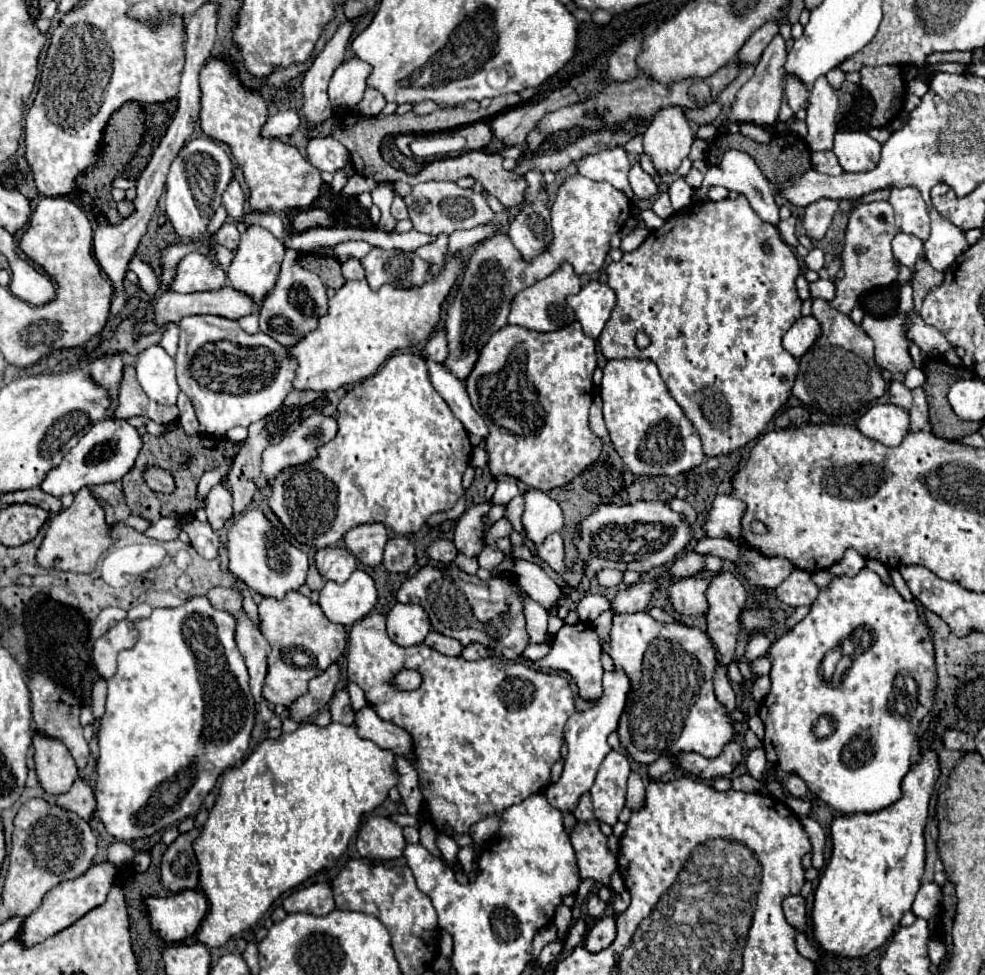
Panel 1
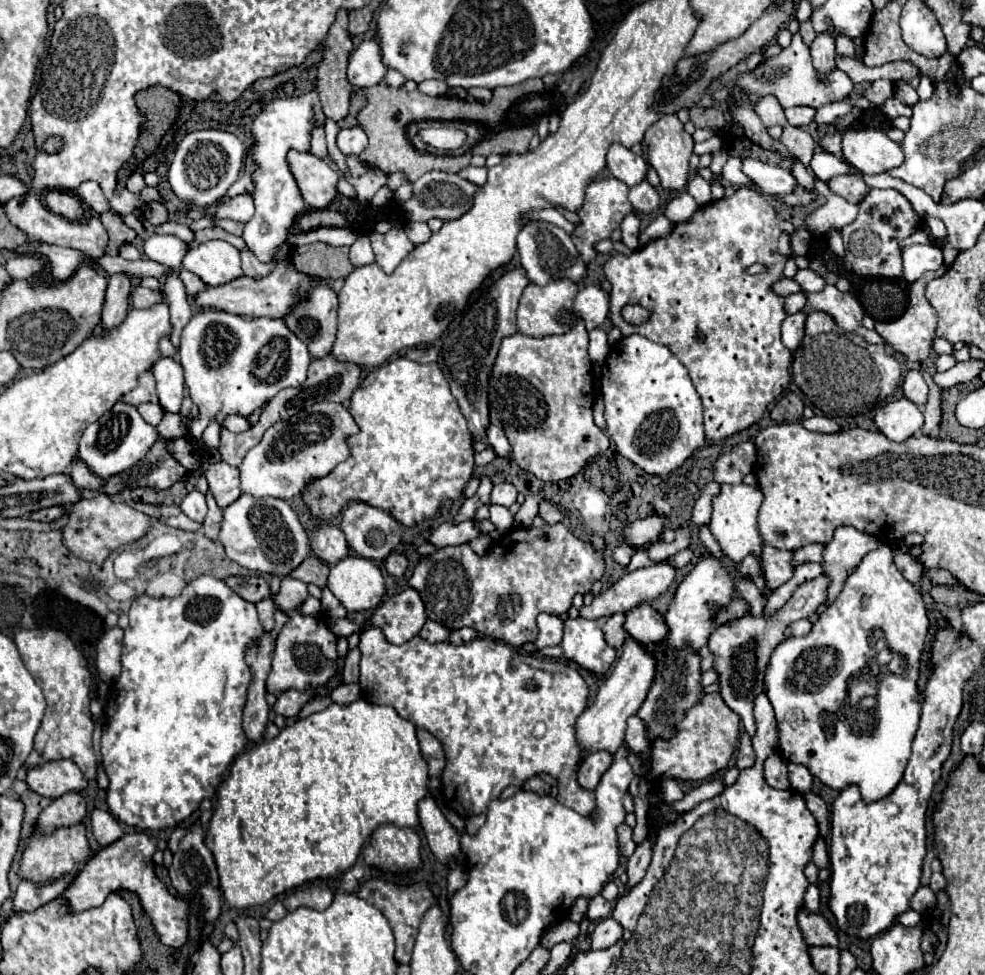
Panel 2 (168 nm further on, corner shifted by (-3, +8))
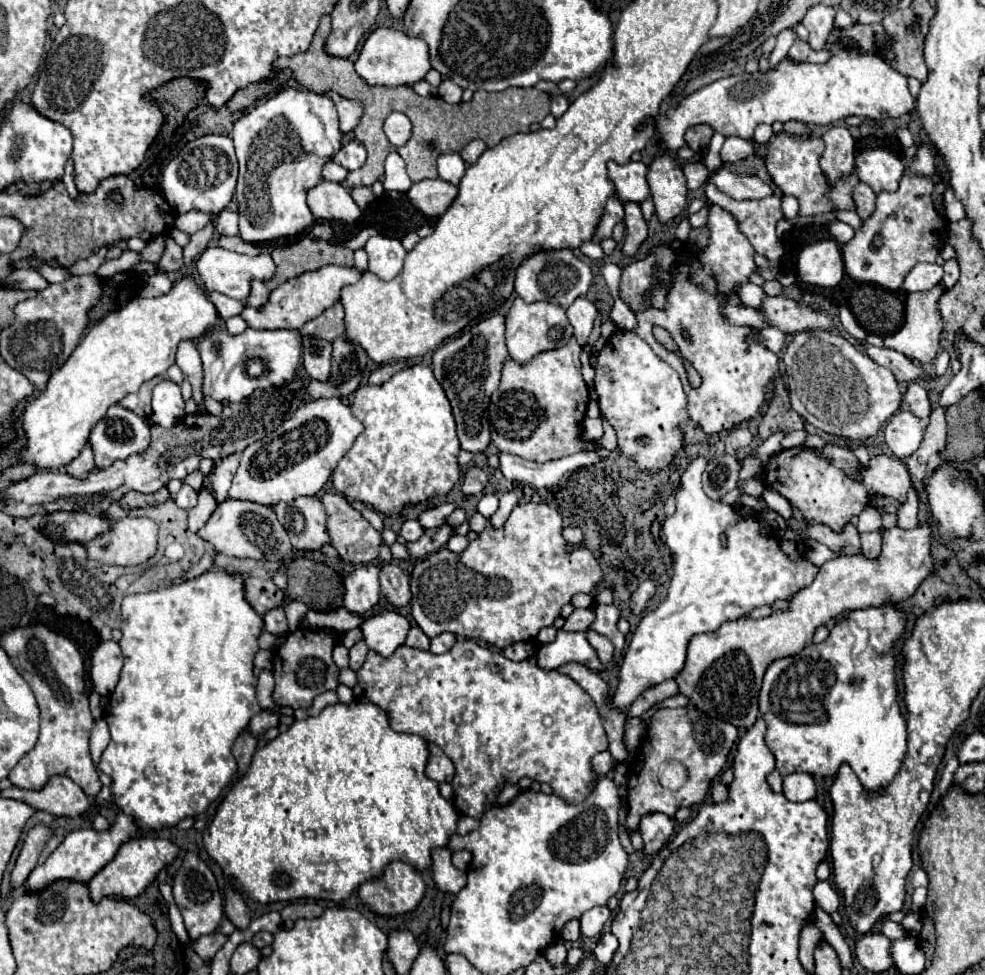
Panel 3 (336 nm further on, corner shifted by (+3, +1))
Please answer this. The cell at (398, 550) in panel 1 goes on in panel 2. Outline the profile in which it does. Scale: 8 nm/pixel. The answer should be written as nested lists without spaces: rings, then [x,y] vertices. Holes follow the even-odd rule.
[[[394,552],[394,554],[390,554],[390,556],[386,558],[386,562],[384,562],[384,568],[386,568],[386,572],[388,572],[390,576],[396,576],[396,578],[400,578],[400,576],[404,576],[404,574],[406,574],[408,560],[406,560],[402,554]]]

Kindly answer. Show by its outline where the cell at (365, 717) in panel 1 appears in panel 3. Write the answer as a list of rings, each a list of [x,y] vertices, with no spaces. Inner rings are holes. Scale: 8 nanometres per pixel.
[[[428,743],[428,765],[426,765],[426,777],[432,781],[452,781],[454,777],[454,765],[448,757],[444,757],[442,749],[438,745]]]

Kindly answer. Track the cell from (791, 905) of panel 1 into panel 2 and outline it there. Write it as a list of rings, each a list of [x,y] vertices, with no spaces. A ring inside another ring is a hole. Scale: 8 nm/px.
[[[802,910],[798,916],[798,926],[808,946],[838,946],[838,934],[824,918]]]

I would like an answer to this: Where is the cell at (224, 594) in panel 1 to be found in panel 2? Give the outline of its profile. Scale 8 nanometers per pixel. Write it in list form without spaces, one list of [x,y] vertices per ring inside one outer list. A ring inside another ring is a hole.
[[[230,576],[226,578],[226,584],[244,600],[254,604],[272,596],[270,582],[266,576]]]

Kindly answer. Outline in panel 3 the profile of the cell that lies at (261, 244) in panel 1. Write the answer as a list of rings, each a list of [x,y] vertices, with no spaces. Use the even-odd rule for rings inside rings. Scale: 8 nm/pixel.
[[[286,89],[280,95],[258,105],[234,123],[232,133],[236,157],[240,163],[240,177],[236,187],[240,237],[248,243],[274,241],[278,237],[292,237],[314,223],[314,215],[306,205],[306,191],[322,181],[320,169],[342,147],[342,131],[338,127],[338,113],[334,101],[326,95],[316,95],[306,89]]]

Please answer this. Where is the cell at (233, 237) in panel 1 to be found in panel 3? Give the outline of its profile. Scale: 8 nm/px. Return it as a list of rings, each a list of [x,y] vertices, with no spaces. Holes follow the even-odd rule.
[[[252,281],[252,289],[250,289],[250,295],[248,295],[246,303],[252,305],[252,307],[260,307],[268,299],[268,293],[270,291],[266,289],[266,285],[262,281]]]

